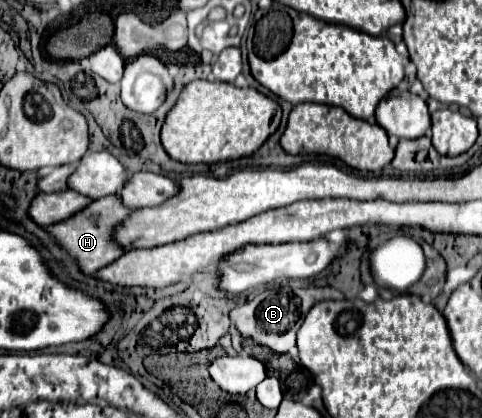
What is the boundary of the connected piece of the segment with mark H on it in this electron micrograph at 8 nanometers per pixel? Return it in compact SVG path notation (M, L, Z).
M112 195L112 197L104 197L104 199L98 199L90 205L86 205L82 211L78 211L70 219L58 221L58 223L42 227L42 229L46 233L50 233L54 237L54 241L76 261L76 265L82 273L92 275L122 255L122 249L112 239L112 225L122 221L126 215L130 215L130 211L132 209L122 205L120 197Z

